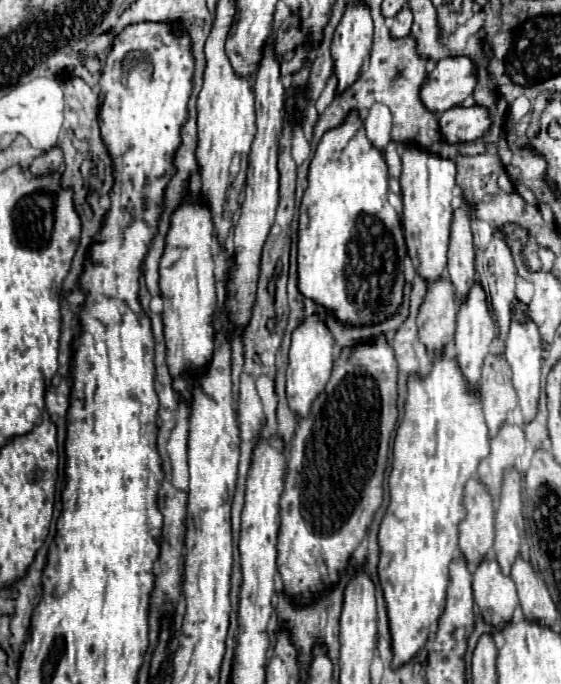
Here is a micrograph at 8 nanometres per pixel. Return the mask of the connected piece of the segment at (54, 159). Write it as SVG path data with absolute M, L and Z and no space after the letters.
M52 147L50 151L42 153L40 157L34 159L34 163L30 165L30 173L32 175L44 175L48 171L60 171L64 163L64 153L60 147Z

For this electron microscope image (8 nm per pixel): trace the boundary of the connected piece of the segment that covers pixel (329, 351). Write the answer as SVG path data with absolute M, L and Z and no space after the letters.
M314 313L306 317L292 333L292 345L290 345L290 365L286 373L286 395L290 407L300 415L306 417L310 413L312 401L318 397L318 393L324 389L326 381L330 379L334 361L334 337L324 319Z

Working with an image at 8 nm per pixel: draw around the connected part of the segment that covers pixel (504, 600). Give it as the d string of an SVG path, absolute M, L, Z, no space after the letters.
M482 559L474 571L474 601L480 615L498 625L500 621L510 621L518 605L516 585L512 577L504 575L496 559Z

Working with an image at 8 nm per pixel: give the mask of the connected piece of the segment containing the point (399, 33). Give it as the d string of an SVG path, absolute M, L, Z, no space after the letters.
M402 9L402 11L398 11L396 13L396 17L390 17L390 19L386 19L386 25L390 27L390 33L392 33L392 37L406 37L408 33L410 33L410 27L412 27L412 13L410 13L410 9Z

